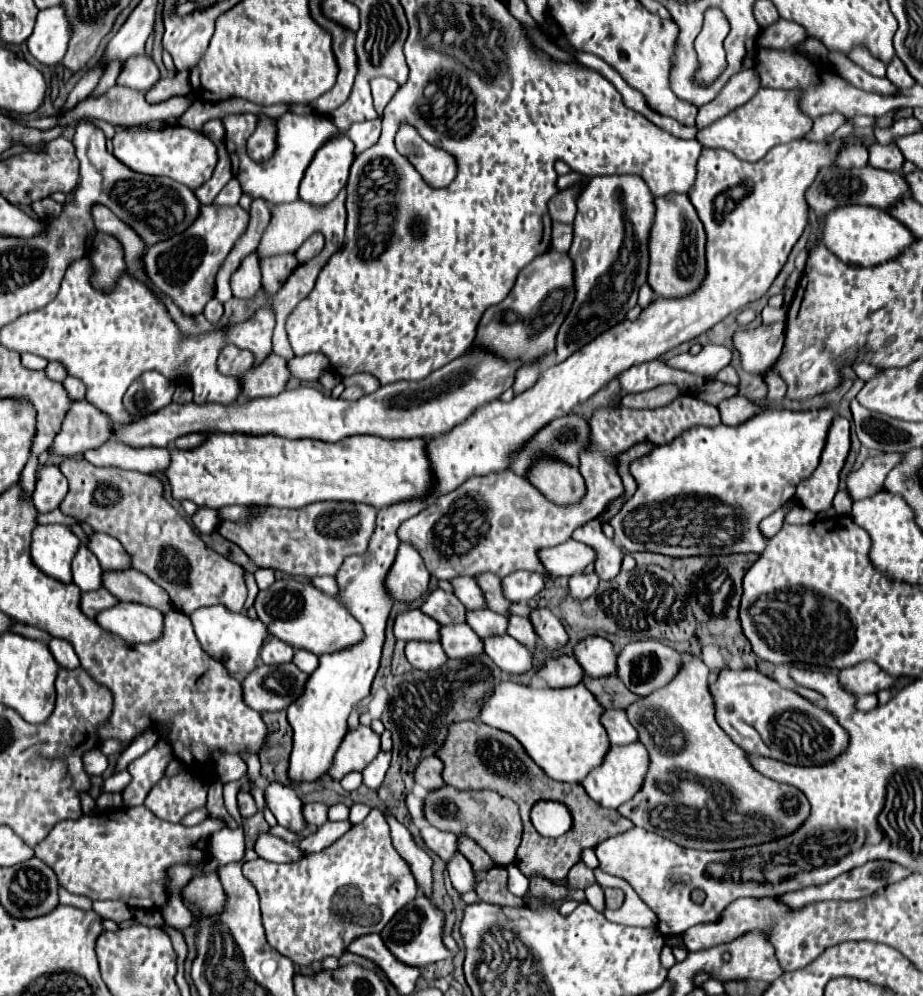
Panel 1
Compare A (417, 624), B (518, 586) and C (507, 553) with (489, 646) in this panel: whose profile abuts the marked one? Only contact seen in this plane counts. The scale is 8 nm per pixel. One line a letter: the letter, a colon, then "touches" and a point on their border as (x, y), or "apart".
A: apart
B: apart
C: apart

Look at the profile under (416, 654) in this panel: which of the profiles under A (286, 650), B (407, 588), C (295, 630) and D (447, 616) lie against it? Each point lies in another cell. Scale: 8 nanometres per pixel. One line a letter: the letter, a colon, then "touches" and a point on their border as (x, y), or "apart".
A: apart
B: apart
C: apart
D: apart

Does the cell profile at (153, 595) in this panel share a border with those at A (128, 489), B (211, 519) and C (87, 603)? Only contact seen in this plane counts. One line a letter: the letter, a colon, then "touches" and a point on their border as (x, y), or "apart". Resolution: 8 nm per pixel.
A: touches (156, 584)
B: apart
C: touches (110, 593)

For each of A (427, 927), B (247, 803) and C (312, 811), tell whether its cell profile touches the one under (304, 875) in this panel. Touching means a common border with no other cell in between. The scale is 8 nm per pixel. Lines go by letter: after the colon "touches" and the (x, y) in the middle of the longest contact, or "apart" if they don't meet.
A: touches (393, 916)
B: apart
C: apart

